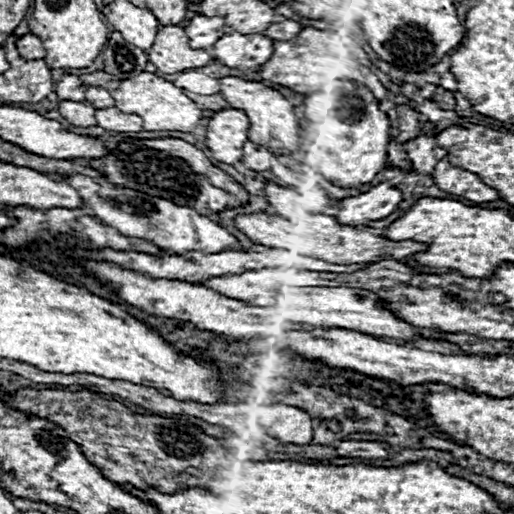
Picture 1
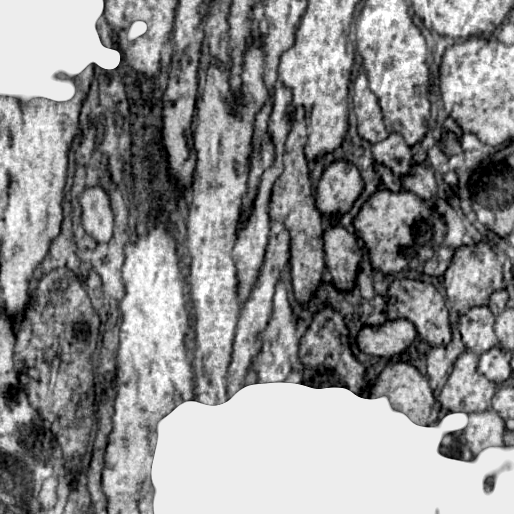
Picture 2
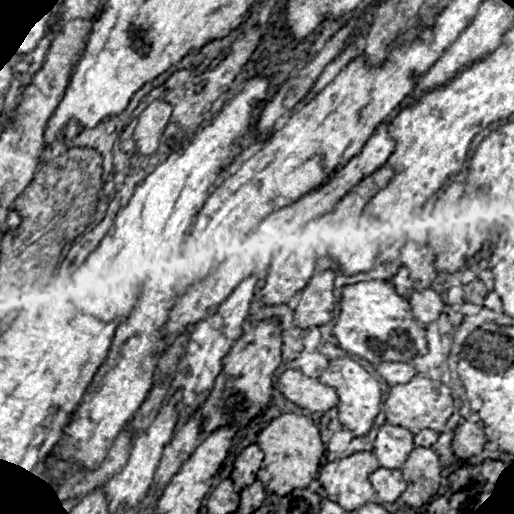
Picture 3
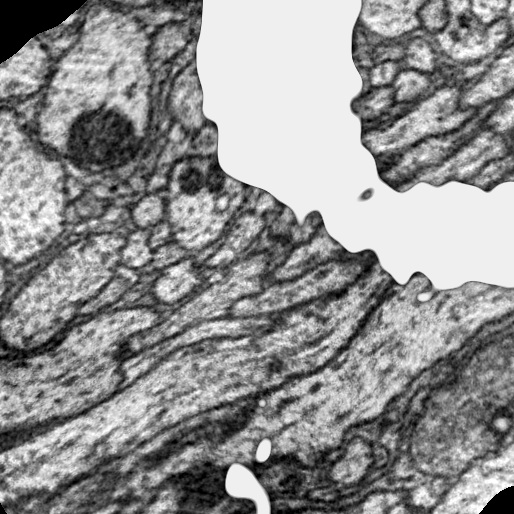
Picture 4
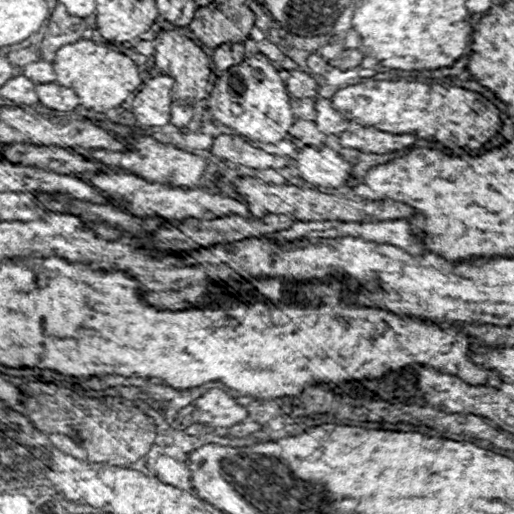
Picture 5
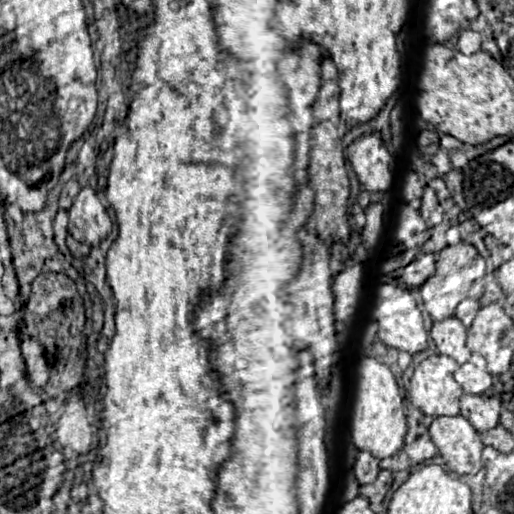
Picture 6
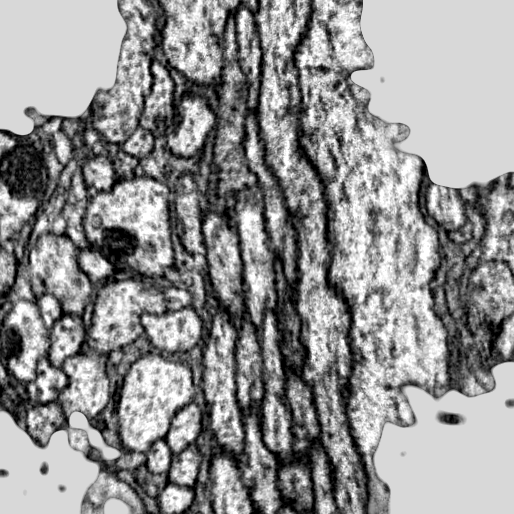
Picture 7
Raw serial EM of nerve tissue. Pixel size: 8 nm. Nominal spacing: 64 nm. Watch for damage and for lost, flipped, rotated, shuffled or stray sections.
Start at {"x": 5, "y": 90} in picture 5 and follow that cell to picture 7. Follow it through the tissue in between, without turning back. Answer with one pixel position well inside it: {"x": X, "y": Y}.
{"x": 185, "y": 469}

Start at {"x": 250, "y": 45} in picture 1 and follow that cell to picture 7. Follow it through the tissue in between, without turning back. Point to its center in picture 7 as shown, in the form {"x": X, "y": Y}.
{"x": 66, "y": 337}

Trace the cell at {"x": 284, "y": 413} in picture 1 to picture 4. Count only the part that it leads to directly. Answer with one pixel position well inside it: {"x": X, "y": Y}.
{"x": 357, "y": 460}

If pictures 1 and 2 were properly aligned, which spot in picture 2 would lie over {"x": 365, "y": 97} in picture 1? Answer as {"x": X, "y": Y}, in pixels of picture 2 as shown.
{"x": 434, "y": 219}

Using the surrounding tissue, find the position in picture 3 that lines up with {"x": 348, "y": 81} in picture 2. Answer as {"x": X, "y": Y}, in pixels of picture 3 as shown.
{"x": 441, "y": 179}

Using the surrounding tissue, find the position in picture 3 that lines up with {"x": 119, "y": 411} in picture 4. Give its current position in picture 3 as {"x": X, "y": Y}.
{"x": 380, "y": 92}

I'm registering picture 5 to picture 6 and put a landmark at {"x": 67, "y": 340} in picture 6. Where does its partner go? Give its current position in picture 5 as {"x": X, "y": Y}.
{"x": 94, "y": 421}

